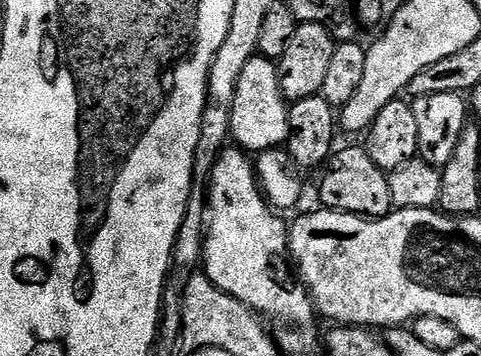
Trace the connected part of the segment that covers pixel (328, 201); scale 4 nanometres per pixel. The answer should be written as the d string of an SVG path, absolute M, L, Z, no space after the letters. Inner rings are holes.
M360 145L338 149L324 167L321 178L321 202L326 210L338 210L344 214L358 214L361 218L384 218L392 214L395 207L391 200L391 184L386 171L371 160L371 156Z

